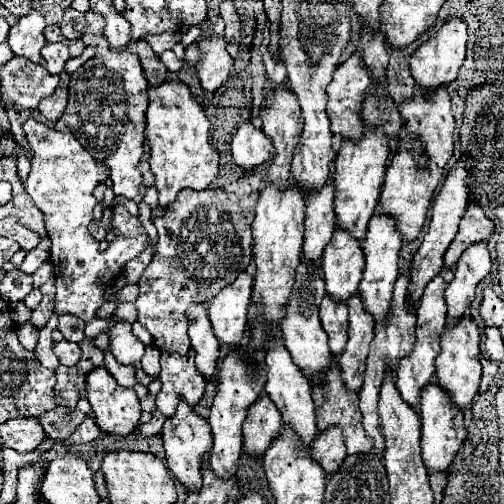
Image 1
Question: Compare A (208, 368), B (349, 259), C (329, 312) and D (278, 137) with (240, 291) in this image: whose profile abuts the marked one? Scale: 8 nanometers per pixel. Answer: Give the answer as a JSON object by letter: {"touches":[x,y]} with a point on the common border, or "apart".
{"A":{"touches":[211,324]},"B":"apart","C":"apart","D":{"touches":[225,286]}}

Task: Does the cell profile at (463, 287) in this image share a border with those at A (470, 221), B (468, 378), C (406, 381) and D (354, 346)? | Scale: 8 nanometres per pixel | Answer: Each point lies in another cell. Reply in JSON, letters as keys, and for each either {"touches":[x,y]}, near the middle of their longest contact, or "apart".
{"A":{"touches":[467,248]},"B":{"touches":[458,319]},"C":{"touches":[444,297]},"D":"apart"}

